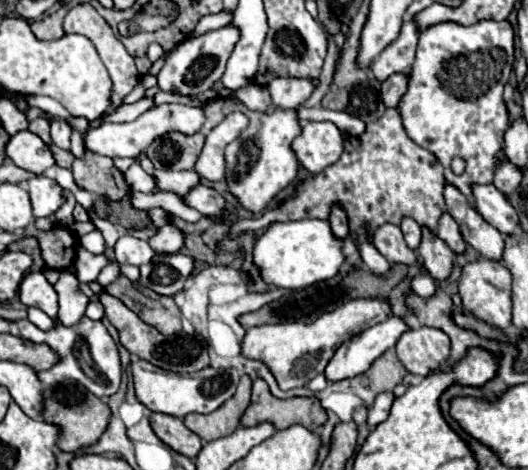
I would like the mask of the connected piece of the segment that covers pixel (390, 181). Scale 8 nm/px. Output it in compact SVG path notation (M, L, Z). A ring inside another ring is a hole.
M396 108L386 110L382 118L376 122L368 122L366 130L360 136L348 136L344 140L344 152L340 160L332 166L328 166L324 172L312 176L310 180L304 180L302 184L296 186L290 198L286 198L278 208L266 210L262 216L262 228L266 228L272 222L290 222L290 220L302 220L302 218L320 218L328 220L330 210L334 204L338 204L346 216L348 216L348 226L350 226L350 238L358 244L358 228L368 226L368 240L372 240L372 234L378 226L382 224L400 224L402 218L414 218L418 224L424 224L432 234L436 234L438 220L446 212L444 204L444 168L438 162L438 158L424 150L422 146L416 146L408 134L404 134L404 126L400 122L400 114Z

